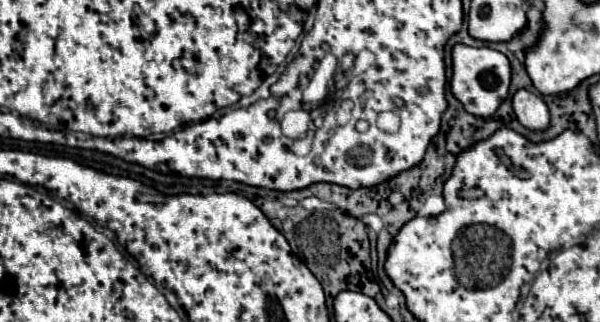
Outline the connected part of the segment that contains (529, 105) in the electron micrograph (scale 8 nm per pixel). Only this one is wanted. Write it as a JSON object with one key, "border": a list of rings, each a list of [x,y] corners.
{"border":[[[519,89],[513,95],[513,111],[519,123],[527,129],[545,129],[549,125],[549,109],[539,95]]]}

